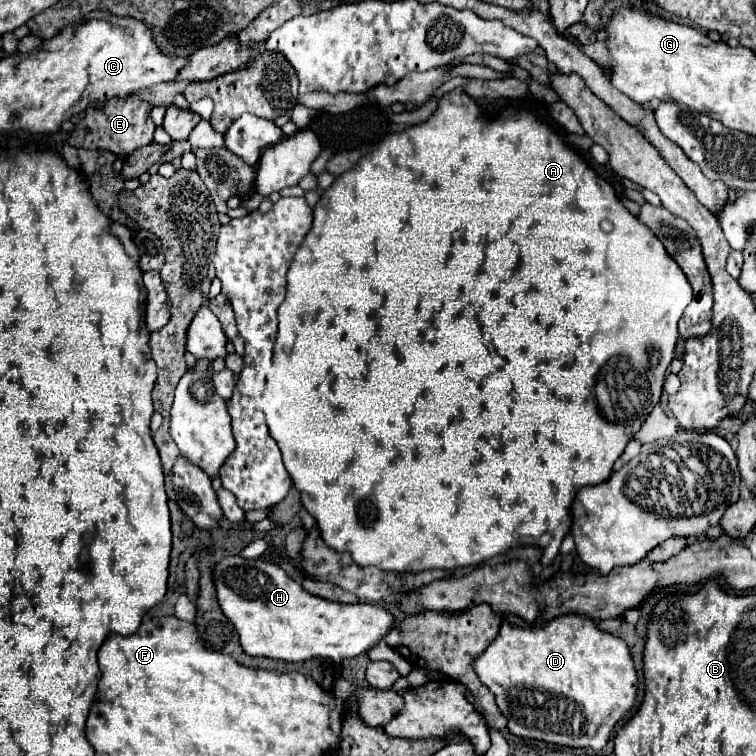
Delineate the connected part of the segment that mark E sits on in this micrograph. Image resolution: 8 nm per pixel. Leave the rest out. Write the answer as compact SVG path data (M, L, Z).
M130 95L126 99L110 99L102 109L86 109L86 115L76 123L70 133L70 145L86 147L86 149L108 149L120 157L130 155L132 151L150 145L156 125L150 119L150 103L142 101L138 95Z

